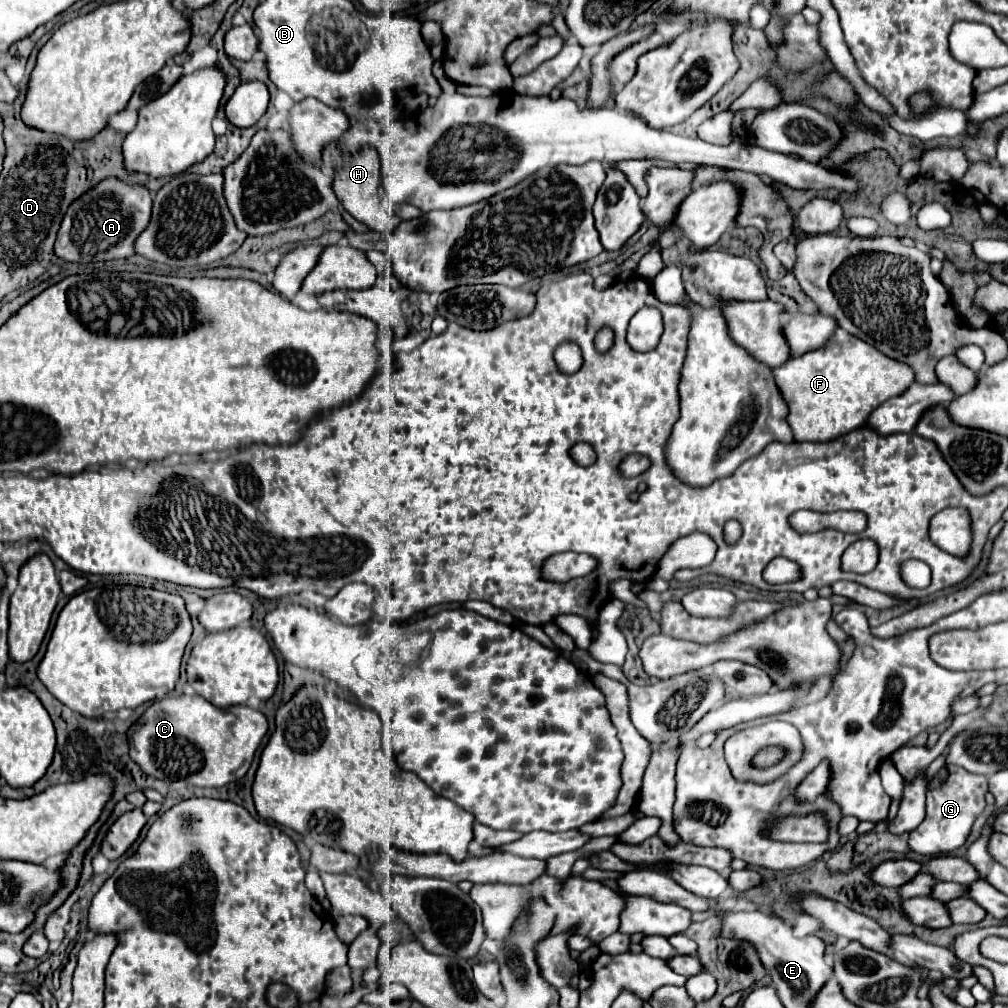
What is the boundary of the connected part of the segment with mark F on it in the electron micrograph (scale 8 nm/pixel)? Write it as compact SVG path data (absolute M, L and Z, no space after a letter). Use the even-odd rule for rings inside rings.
M837 328L833 336L821 348L801 354L797 358L789 358L781 366L771 368L771 374L789 408L787 422L797 442L829 442L829 440L835 440L837 436L851 432L865 424L873 408L905 392L909 384L913 384L913 370L909 366L897 360L889 360L887 356L881 356L873 346L865 344L863 340L857 340L855 336L849 336L841 328Z

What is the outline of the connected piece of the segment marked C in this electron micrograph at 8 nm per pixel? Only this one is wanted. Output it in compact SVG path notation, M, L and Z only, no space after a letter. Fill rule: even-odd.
M171 696L151 704L131 730L131 758L143 772L165 782L185 780L193 786L219 788L241 780L269 732L261 710L233 706L219 710L201 696Z

